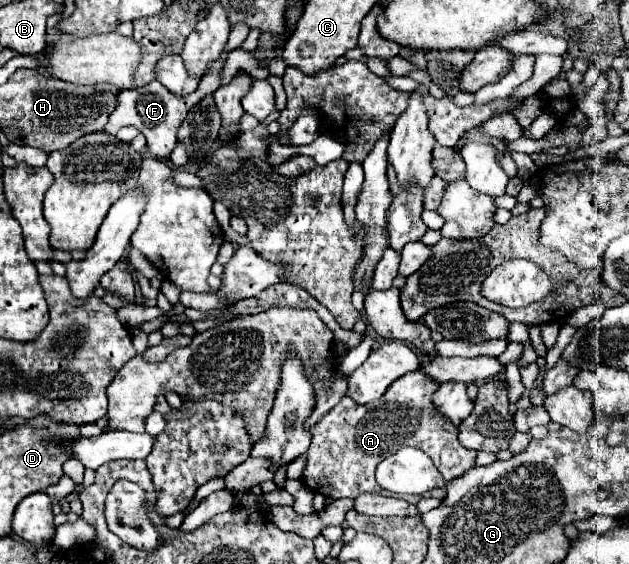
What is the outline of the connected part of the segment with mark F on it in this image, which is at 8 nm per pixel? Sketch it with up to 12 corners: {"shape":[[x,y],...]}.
{"shape":[[228,52],[194,94],[158,80],[120,92],[102,132],[136,126],[156,158],[168,158],[188,110],[222,80]]}

